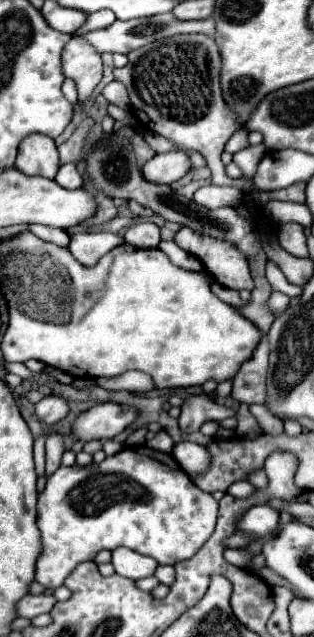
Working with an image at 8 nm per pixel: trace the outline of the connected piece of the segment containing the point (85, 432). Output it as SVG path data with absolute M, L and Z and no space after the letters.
M97 403L91 409L77 415L71 425L77 441L95 441L95 439L113 439L129 423L133 423L137 411L127 405L117 403Z

